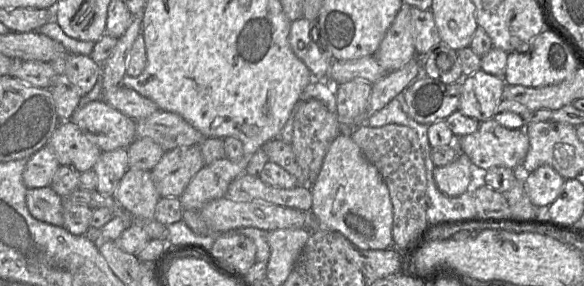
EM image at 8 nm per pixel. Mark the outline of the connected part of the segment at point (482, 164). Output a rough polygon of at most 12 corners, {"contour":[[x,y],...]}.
{"contour":[[495,120],[457,137],[456,147],[477,170],[521,167],[525,129]]}

